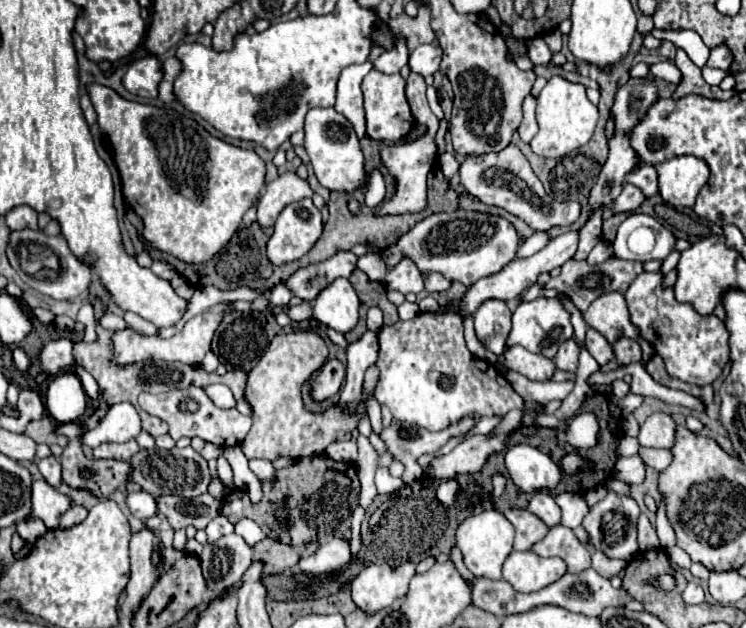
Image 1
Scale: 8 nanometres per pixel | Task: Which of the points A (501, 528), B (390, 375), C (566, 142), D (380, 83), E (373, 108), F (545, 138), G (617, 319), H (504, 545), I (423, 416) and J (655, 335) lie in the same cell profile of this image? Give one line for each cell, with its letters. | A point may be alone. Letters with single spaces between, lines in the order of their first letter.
A H
B I
C F
D E
G
J

